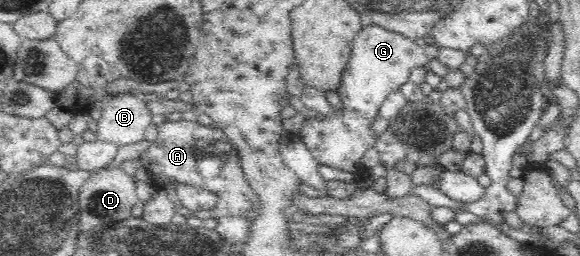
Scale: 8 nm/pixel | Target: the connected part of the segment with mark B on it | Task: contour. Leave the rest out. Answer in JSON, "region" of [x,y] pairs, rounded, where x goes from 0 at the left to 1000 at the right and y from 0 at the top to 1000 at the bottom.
{"region":[[[226,359],[198,363],[183,387],[176,457],[167,473],[166,535],[209,570],[247,551],[262,453],[253,383]]]}

